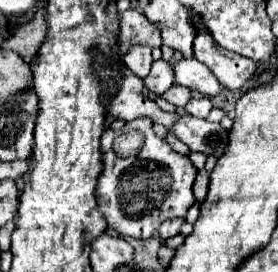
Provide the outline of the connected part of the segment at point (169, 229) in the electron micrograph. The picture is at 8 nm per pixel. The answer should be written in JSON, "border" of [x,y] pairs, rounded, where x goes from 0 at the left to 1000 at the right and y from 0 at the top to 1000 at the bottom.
{"border":[[[658,801],[594,809],[594,816],[579,824],[579,838],[572,838],[572,868],[579,868],[579,882],[594,882],[594,875],[608,875],[608,868],[644,860],[644,838],[651,838],[651,824],[658,824],[658,816],[665,816]]]}

